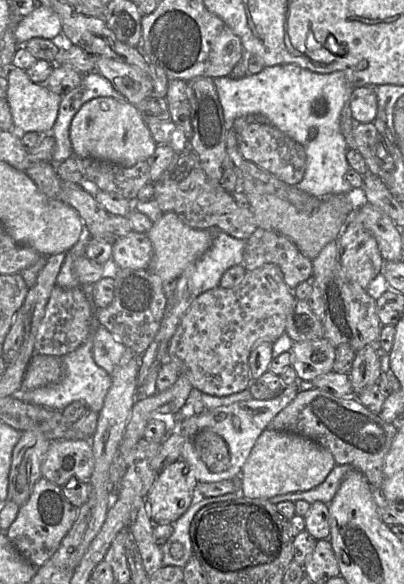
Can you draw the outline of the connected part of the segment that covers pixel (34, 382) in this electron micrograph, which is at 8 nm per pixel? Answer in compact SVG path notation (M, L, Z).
M34 354L21 383L21 390L32 390L57 383L63 376L61 357Z

